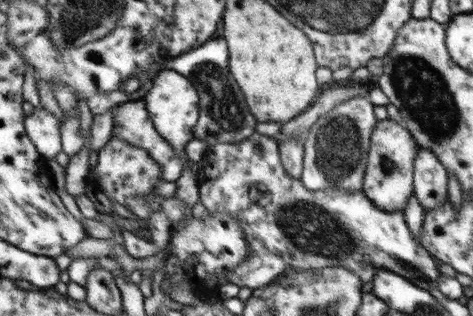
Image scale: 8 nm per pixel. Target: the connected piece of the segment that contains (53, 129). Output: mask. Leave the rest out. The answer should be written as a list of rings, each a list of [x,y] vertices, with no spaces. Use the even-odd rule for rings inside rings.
[[[41,106],[30,107],[29,111],[30,116],[25,120],[25,125],[33,145],[47,160],[54,159],[61,151],[59,119]]]

